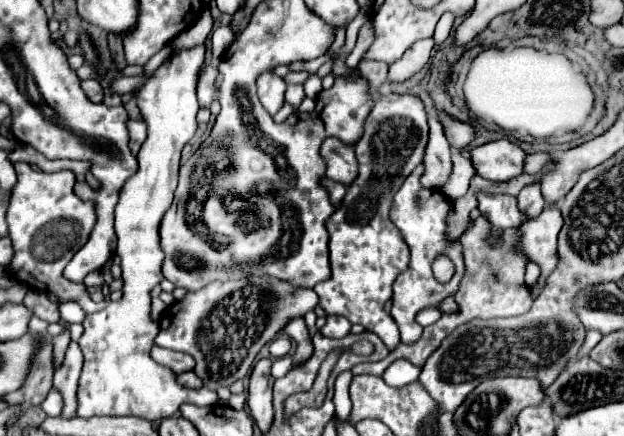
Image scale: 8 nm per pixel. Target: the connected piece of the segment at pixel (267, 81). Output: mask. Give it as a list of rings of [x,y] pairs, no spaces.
[[[264,72],[258,78],[258,98],[260,98],[262,106],[268,110],[268,114],[274,116],[284,106],[284,102],[286,102],[284,92],[286,92],[286,84],[280,76]]]

